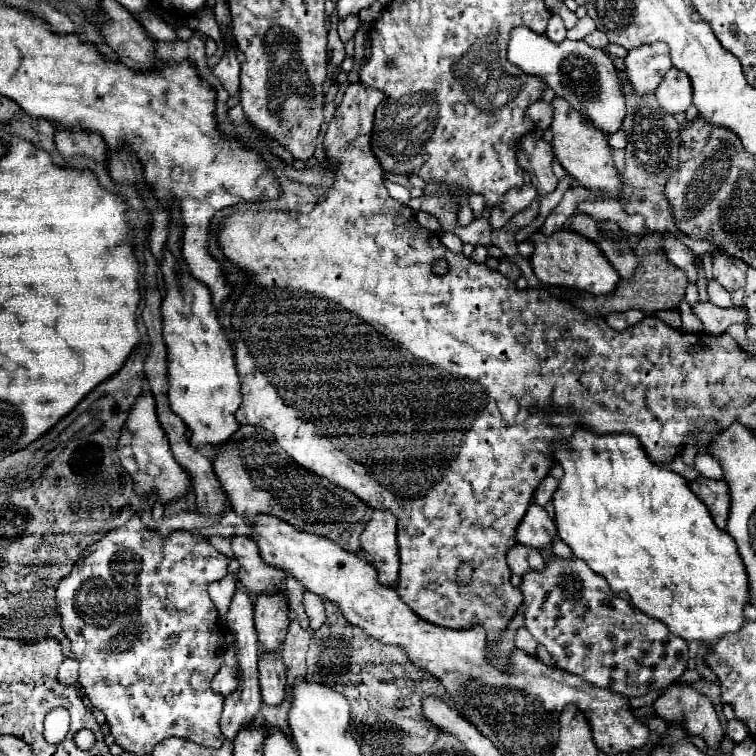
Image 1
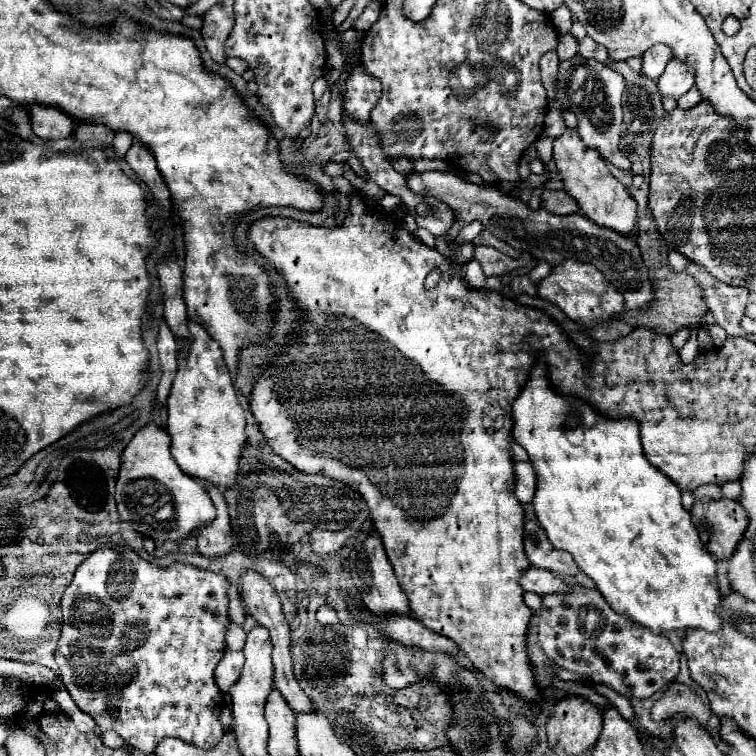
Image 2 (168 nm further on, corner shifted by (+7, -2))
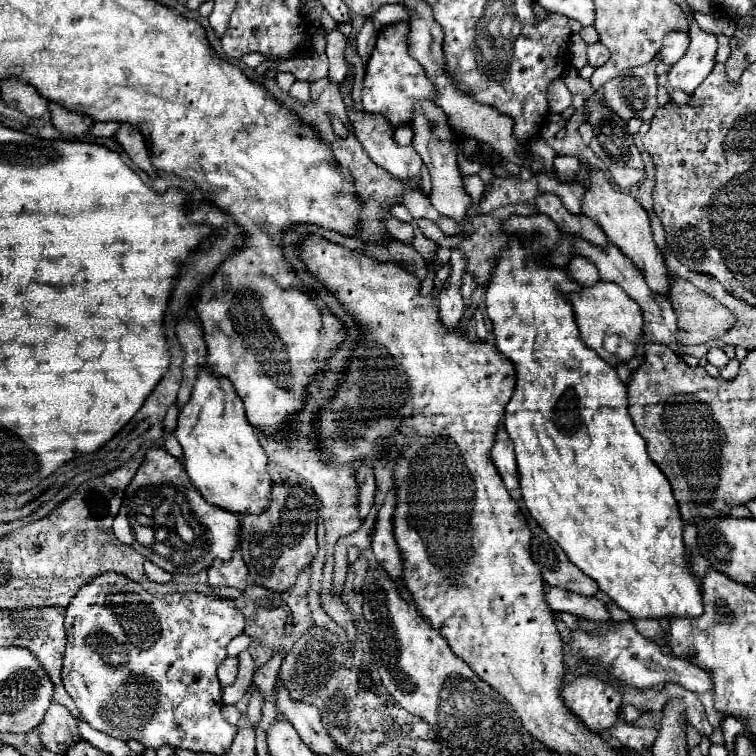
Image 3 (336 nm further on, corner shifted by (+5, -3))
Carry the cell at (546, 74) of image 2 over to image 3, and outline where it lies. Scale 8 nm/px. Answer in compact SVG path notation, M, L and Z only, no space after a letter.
M553 79L547 89L547 99L549 107L553 113L563 113L571 105L571 91L565 87L563 79Z

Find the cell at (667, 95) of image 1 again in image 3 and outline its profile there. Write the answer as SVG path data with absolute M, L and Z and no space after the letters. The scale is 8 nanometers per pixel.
M695 21L689 27L689 37L691 37L689 49L669 69L669 75L667 75L669 85L685 93L693 93L703 83L703 79L711 73L715 65L715 53L717 53L715 35L699 29Z

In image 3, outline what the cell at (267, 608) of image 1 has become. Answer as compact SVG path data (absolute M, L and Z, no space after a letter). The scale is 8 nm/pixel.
M253 691L247 705L247 713L245 713L245 717L249 719L249 723L253 723L253 727L259 725L261 721L261 709L263 709L263 695L261 691Z

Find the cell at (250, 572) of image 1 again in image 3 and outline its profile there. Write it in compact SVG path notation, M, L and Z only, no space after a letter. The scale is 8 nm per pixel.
M281 679L275 681L275 695L277 695L279 713L295 727L301 741L315 755L335 755L339 751L337 743L325 731L319 709L315 705L305 705L301 701L289 699L289 693L285 691Z

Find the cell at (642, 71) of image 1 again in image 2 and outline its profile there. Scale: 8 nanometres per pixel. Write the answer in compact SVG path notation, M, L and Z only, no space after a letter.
M667 44L651 46L647 50L647 54L643 56L643 74L657 80L663 74L663 70L671 58L673 58L673 54L671 54L671 48Z

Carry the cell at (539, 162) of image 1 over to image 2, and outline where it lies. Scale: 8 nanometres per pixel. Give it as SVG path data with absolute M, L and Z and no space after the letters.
M545 190L541 196L541 208L561 216L579 212L579 204L565 190Z

